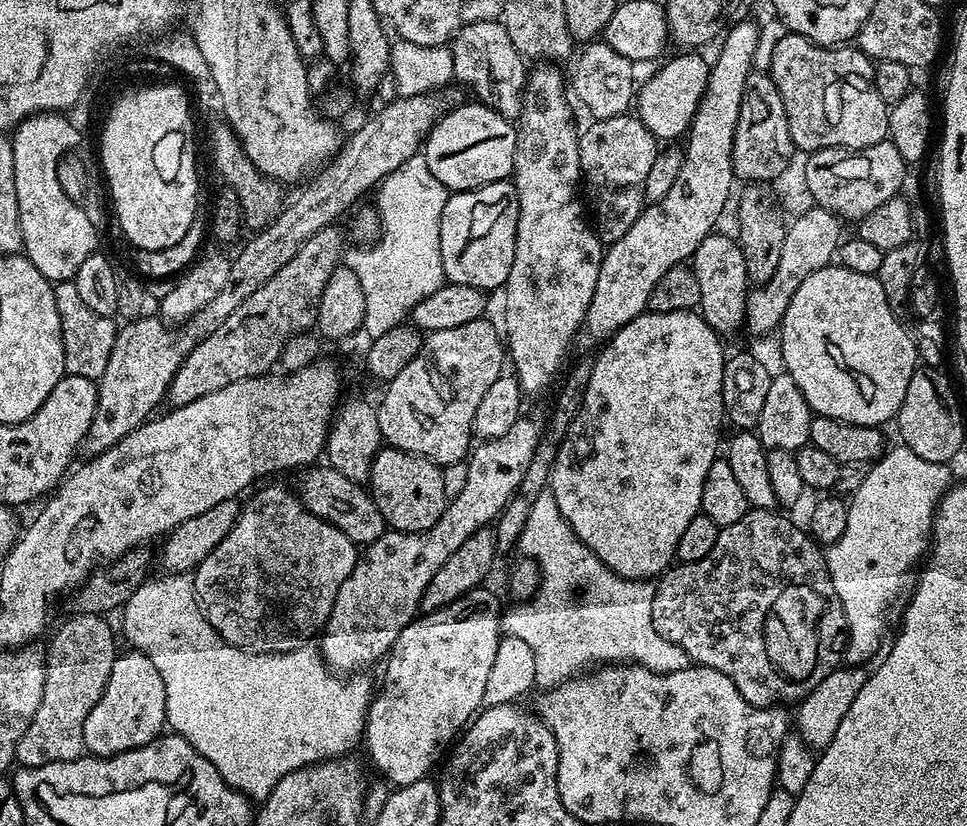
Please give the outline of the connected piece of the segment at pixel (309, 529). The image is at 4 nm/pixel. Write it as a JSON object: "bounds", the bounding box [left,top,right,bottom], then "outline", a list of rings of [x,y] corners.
{"bounds":[194,496,358,652],"outline":[[[276,496],[273,500],[258,505],[257,508],[245,507],[241,511],[240,517],[236,519],[236,525],[224,535],[222,540],[218,542],[218,546],[214,546],[214,550],[210,554],[206,554],[204,561],[196,565],[194,569],[196,601],[200,603],[200,609],[206,622],[210,622],[212,629],[225,642],[233,644],[236,648],[243,648],[245,652],[291,652],[292,649],[301,647],[307,641],[304,639],[316,627],[317,631],[327,621],[334,606],[334,598],[338,594],[342,582],[346,582],[346,578],[354,570],[358,559],[357,545],[352,544],[350,538],[346,538],[346,534],[342,534],[342,530],[338,530],[333,524],[328,524],[326,521],[318,519],[314,514],[310,514],[299,499],[289,496]]]}

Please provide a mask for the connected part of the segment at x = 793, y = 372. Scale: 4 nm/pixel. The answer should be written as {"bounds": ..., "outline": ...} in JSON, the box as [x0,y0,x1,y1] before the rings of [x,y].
{"bounds":[778,266,918,428],"outline":[[[829,266],[812,272],[802,282],[802,286],[798,286],[798,290],[784,315],[784,322],[778,329],[780,356],[784,359],[784,368],[788,371],[787,375],[796,383],[798,390],[808,403],[809,409],[815,415],[829,416],[835,420],[845,420],[848,424],[861,424],[871,428],[884,426],[887,420],[889,423],[895,417],[896,411],[902,406],[902,398],[906,398],[906,386],[910,386],[910,378],[916,373],[918,357],[913,337],[910,335],[910,332],[907,332],[900,325],[899,318],[892,312],[895,312],[893,305],[889,304],[886,298],[886,290],[882,290],[882,282],[879,275],[854,274],[854,270],[846,270],[839,266]]]}

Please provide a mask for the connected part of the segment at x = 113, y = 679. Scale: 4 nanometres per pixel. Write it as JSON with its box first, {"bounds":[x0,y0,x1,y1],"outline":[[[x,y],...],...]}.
{"bounds":[82,650,168,758],"outline":[[[139,650],[127,651],[121,651],[115,662],[112,663],[110,678],[106,682],[102,698],[98,698],[98,702],[90,710],[90,714],[86,714],[86,722],[82,726],[85,749],[91,755],[101,758],[117,756],[120,752],[129,752],[135,748],[151,744],[166,728],[168,719],[166,714],[166,688],[162,682],[162,676],[158,674],[158,670],[154,670],[154,662],[149,656],[145,656]]]}

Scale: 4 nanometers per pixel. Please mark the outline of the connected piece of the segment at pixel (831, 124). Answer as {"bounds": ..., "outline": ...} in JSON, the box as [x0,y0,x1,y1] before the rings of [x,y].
{"bounds":[768,34,890,154],"outline":[[[786,34],[782,38],[782,42],[778,42],[778,46],[774,50],[774,58],[770,62],[768,72],[772,77],[774,86],[778,86],[778,94],[782,94],[782,106],[786,106],[786,122],[790,126],[790,138],[792,139],[793,149],[800,148],[805,154],[814,152],[823,152],[825,150],[833,150],[832,148],[844,148],[840,150],[859,150],[861,148],[869,148],[875,144],[881,144],[883,140],[888,139],[888,113],[890,105],[878,94],[876,85],[872,83],[871,77],[874,71],[873,61],[856,46],[818,46],[812,40],[808,40],[804,36],[795,34]]]}

